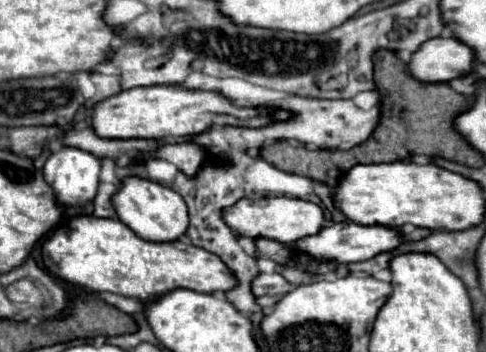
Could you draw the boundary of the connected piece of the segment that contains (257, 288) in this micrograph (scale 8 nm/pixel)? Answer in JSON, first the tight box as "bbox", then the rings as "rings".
{"bbox":[251,274,291,296],"rings":[[[259,274],[253,284],[251,284],[251,292],[255,296],[283,296],[291,290],[291,284],[281,276],[281,274]]]}

